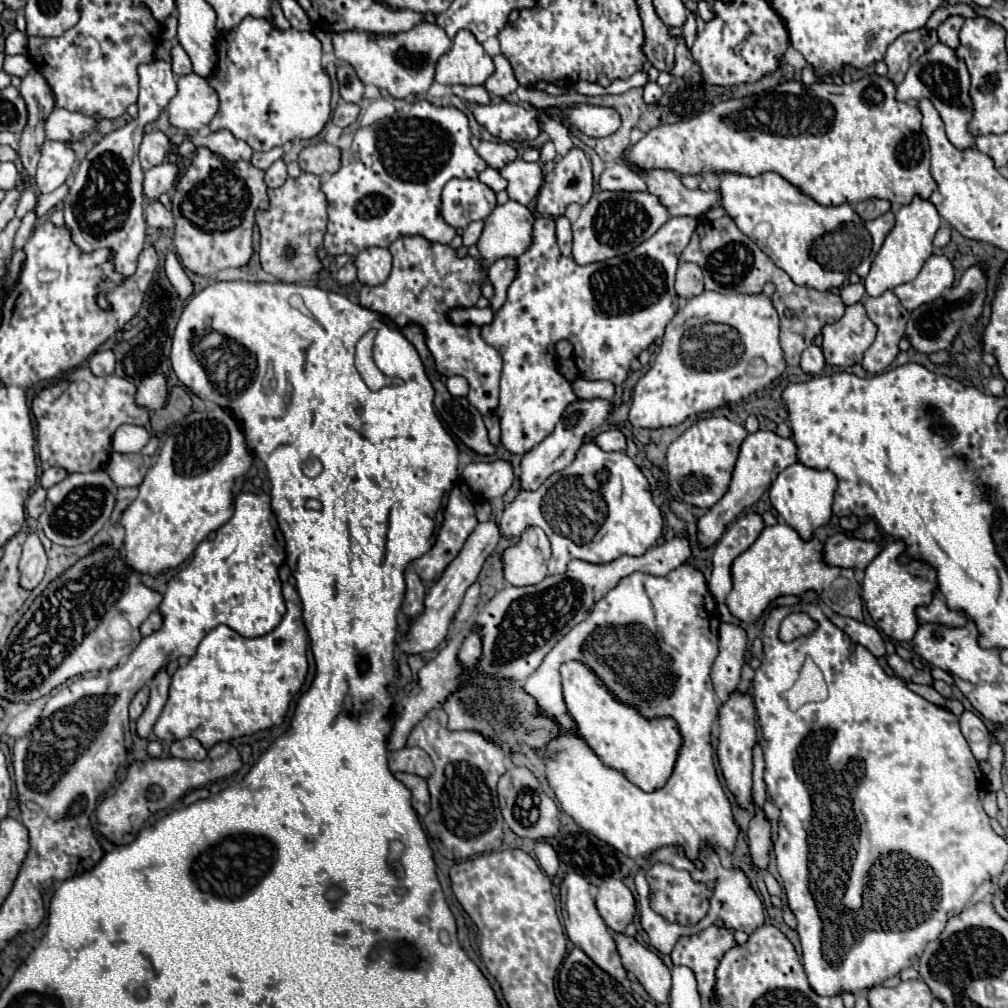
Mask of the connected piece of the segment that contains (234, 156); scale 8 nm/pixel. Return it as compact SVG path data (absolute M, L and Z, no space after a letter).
M217 131L217 133L209 133L209 135L205 135L205 137L201 137L201 135L193 135L191 137L191 141L193 141L193 145L195 147L199 147L199 145L203 145L203 147L209 147L213 153L219 153L221 157L225 157L227 161L239 161L239 159L245 159L245 161L251 161L251 157L253 157L253 149L245 143L245 141L241 141L241 139L235 139L229 131Z

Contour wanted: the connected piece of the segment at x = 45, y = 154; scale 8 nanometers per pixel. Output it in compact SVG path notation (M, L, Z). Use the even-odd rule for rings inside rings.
M45 141L41 145L41 159L35 173L37 185L49 193L67 181L75 165L75 153L65 141Z

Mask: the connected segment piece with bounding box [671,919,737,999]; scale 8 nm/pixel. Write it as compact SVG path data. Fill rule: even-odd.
M717 919L711 927L707 927L701 933L681 937L671 953L673 963L687 965L693 969L697 983L699 983L699 995L703 999L715 997L715 971L723 955L737 945L733 931L725 927L721 919Z

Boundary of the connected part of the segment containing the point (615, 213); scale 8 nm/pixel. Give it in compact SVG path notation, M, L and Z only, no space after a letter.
M599 191L583 207L579 219L573 223L573 259L579 265L605 261L623 253L629 253L639 243L657 233L669 219L667 209L651 193L627 193L627 191Z

